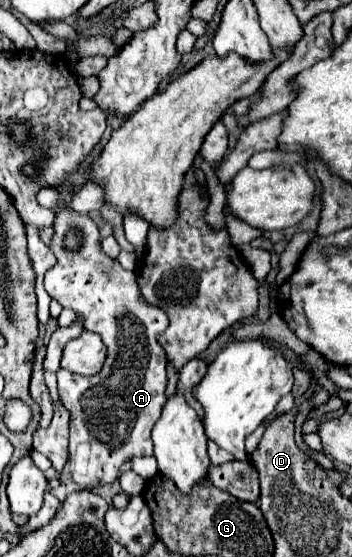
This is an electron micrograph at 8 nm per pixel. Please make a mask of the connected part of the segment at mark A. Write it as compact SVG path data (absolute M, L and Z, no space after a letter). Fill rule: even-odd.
M61 210L55 216L53 230L49 248L57 256L57 264L45 274L45 288L51 298L63 308L71 308L83 320L83 330L99 334L107 346L107 362L97 376L85 378L61 367L56 373L59 400L71 410L71 476L81 490L95 490L97 486L113 484L119 468L133 456L153 456L151 428L167 402L167 364L157 342L161 330L167 328L167 316L157 306L141 302L135 272L123 270L115 258L109 258L101 250L99 228L89 216ZM73 224L85 234L81 254L65 254L61 250L63 238Z

